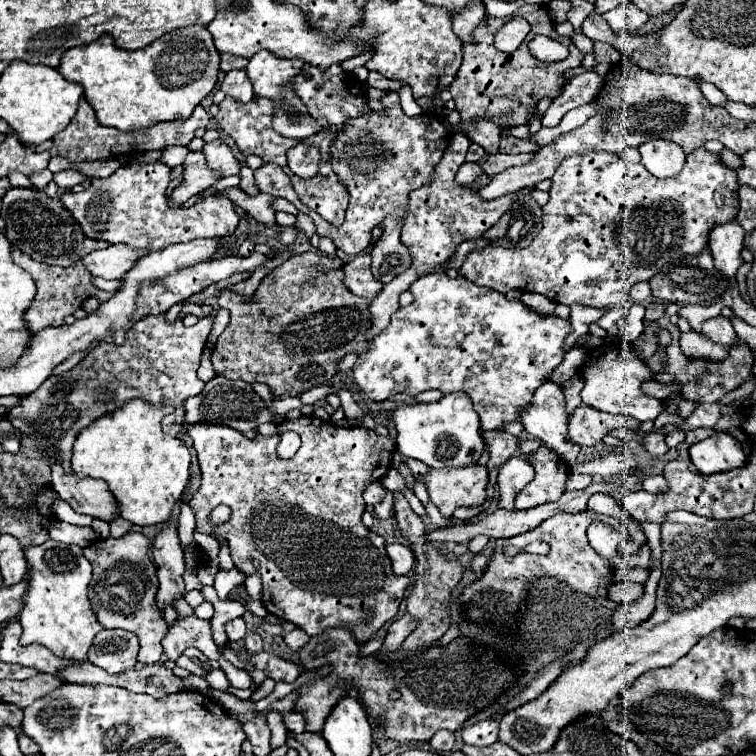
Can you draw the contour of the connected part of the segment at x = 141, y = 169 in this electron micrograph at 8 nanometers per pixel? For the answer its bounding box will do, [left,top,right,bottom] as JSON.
[62,161,238,251]

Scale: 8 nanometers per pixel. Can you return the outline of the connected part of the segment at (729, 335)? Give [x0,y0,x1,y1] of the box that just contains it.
[702,315,738,345]

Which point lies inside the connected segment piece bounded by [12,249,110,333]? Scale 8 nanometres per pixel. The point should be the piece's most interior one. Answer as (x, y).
(61, 291)

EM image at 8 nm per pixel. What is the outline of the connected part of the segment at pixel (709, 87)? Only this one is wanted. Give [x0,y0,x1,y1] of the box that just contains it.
[699,82,727,105]

